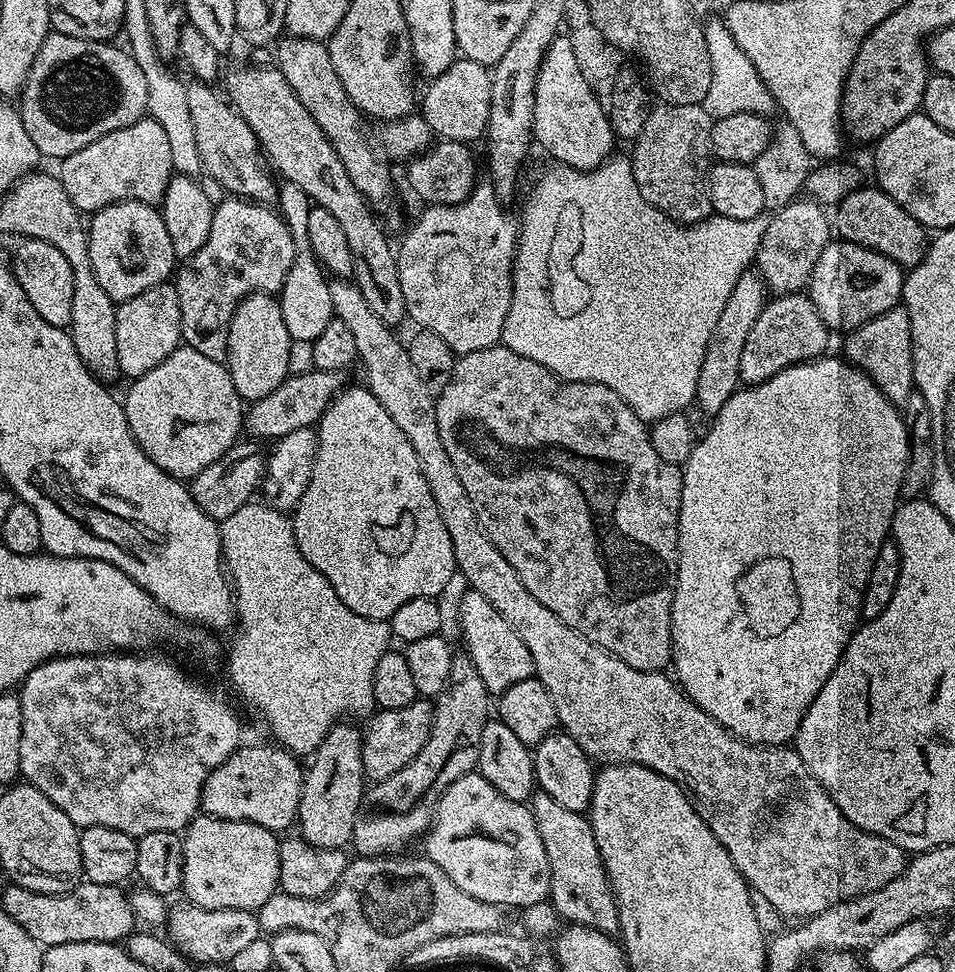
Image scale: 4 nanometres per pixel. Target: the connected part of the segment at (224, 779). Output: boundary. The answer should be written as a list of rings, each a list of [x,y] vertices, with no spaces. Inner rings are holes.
[[[256,744],[250,745],[249,748],[241,746],[236,749],[234,754],[230,754],[230,758],[226,758],[226,762],[222,762],[222,766],[215,768],[206,778],[204,789],[200,795],[200,807],[203,815],[213,816],[219,820],[250,822],[268,828],[277,834],[288,830],[283,830],[283,828],[288,828],[291,824],[293,827],[297,823],[296,815],[304,785],[305,769],[302,767],[301,761],[287,748],[275,747],[271,748],[268,744],[262,745],[261,748]]]

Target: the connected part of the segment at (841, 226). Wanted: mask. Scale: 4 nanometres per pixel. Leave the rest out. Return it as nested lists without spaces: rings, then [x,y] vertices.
[[[863,186],[851,193],[846,199],[834,208],[834,228],[843,239],[849,240],[863,248],[874,250],[886,258],[890,258],[895,264],[911,266],[917,264],[924,256],[924,250],[928,246],[929,237],[926,235],[924,225],[920,224],[894,198],[890,198],[885,192],[876,186]]]

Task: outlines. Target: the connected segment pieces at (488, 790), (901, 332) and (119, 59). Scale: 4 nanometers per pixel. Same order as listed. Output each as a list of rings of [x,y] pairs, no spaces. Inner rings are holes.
[[[476,770],[468,772],[462,778],[455,780],[449,788],[445,788],[443,792],[439,793],[437,800],[440,801],[437,802],[436,808],[434,804],[434,815],[431,817],[430,827],[422,840],[424,842],[422,852],[427,859],[433,860],[442,870],[446,870],[450,882],[454,882],[454,886],[458,886],[458,890],[470,894],[470,898],[498,904],[508,910],[511,910],[511,908],[520,908],[519,910],[534,908],[536,904],[545,902],[551,897],[550,862],[546,858],[546,846],[542,846],[542,834],[538,834],[538,826],[534,822],[531,807],[527,803],[519,804],[502,794],[498,794],[498,790],[494,790],[494,786],[490,786],[490,782],[486,782],[486,778],[482,778],[479,771]]]
[[[903,307],[891,308],[873,320],[866,321],[862,326],[851,329],[845,336],[848,337],[844,340],[843,359],[870,377],[890,403],[897,406],[907,405],[910,394],[914,391],[914,381],[910,322]]]
[[[55,30],[49,31],[46,42],[42,42],[42,50],[38,50],[38,58],[34,58],[34,66],[30,66],[26,86],[18,100],[26,134],[30,134],[30,142],[38,146],[41,157],[69,156],[114,130],[122,130],[145,119],[148,111],[146,74],[142,74],[131,52],[123,47],[115,48],[114,45],[103,40],[83,40]]]

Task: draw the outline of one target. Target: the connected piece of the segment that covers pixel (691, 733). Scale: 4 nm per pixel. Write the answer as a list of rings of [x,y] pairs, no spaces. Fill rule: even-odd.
[[[333,279],[329,290],[335,319],[340,320],[350,329],[350,335],[354,337],[354,343],[358,346],[356,359],[359,367],[364,367],[364,376],[368,379],[366,381],[368,391],[374,394],[374,398],[378,398],[378,402],[382,402],[386,414],[390,414],[390,418],[394,418],[398,430],[402,430],[402,434],[406,434],[410,446],[414,446],[414,454],[418,454],[418,466],[422,466],[422,474],[430,486],[430,494],[434,494],[438,514],[442,514],[442,523],[446,525],[446,531],[450,534],[450,546],[454,546],[454,558],[456,559],[459,575],[461,577],[464,575],[464,580],[468,583],[467,587],[471,591],[482,594],[482,598],[486,598],[486,602],[490,602],[490,606],[494,606],[494,610],[498,610],[498,614],[502,614],[502,618],[506,618],[506,622],[510,622],[510,626],[514,626],[514,634],[518,634],[518,638],[522,638],[526,650],[530,650],[530,658],[534,658],[535,679],[540,680],[542,686],[546,686],[546,690],[554,702],[559,727],[563,731],[569,732],[574,738],[574,742],[578,742],[578,746],[582,746],[584,753],[596,762],[641,764],[679,784],[688,793],[692,803],[696,805],[698,814],[706,822],[706,826],[710,826],[714,838],[718,838],[718,842],[722,842],[722,846],[730,854],[734,866],[744,875],[744,880],[749,889],[759,899],[761,896],[780,916],[800,916],[796,918],[817,916],[840,900],[851,900],[853,897],[862,896],[867,892],[874,892],[882,886],[886,886],[886,882],[890,882],[903,874],[906,867],[904,849],[899,848],[894,842],[890,842],[878,834],[870,834],[866,830],[854,826],[854,822],[847,820],[842,814],[842,810],[838,810],[838,806],[830,798],[828,791],[818,782],[818,778],[814,778],[814,774],[810,774],[810,770],[806,770],[806,766],[802,762],[800,755],[796,753],[795,747],[761,746],[759,744],[747,744],[745,740],[739,740],[730,730],[726,730],[714,718],[710,718],[710,714],[703,712],[693,700],[689,700],[684,695],[679,683],[671,675],[664,672],[634,670],[634,666],[626,666],[626,662],[622,662],[611,652],[605,652],[598,645],[592,644],[586,638],[582,638],[582,634],[570,630],[570,626],[566,626],[566,622],[562,622],[562,618],[558,618],[558,614],[550,614],[550,610],[546,610],[546,606],[542,606],[542,602],[538,602],[538,598],[534,598],[534,594],[530,594],[530,590],[526,590],[526,586],[522,586],[522,578],[518,578],[518,574],[514,574],[510,562],[506,562],[506,558],[502,558],[502,554],[494,546],[494,542],[490,542],[490,538],[482,530],[482,526],[478,522],[478,514],[474,514],[474,505],[470,502],[470,498],[462,486],[462,478],[458,478],[458,470],[454,470],[454,462],[450,462],[450,454],[446,454],[446,446],[442,446],[442,434],[438,434],[436,401],[433,393],[429,392],[426,386],[422,386],[422,378],[418,378],[417,372],[414,371],[414,365],[410,363],[410,354],[405,341],[403,339],[400,341],[392,333],[395,331],[389,325],[384,324],[382,318],[378,318],[378,314],[374,314],[374,310],[370,310],[370,306],[366,306],[366,298],[362,298],[362,290],[358,290],[358,286],[351,279]]]

